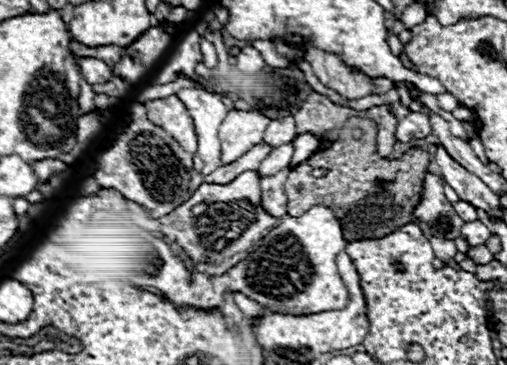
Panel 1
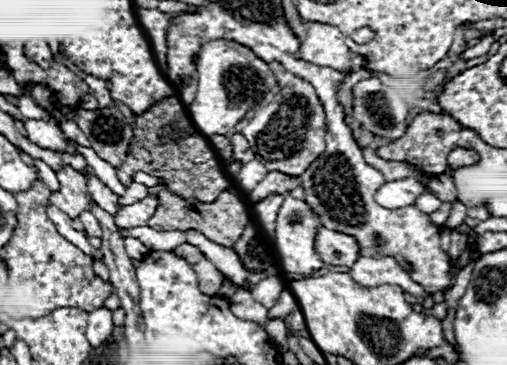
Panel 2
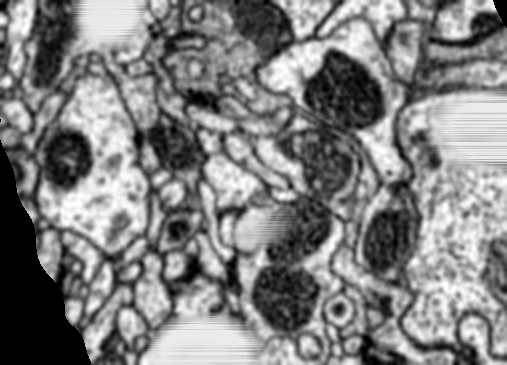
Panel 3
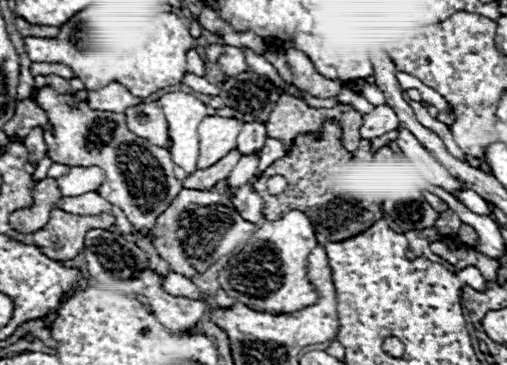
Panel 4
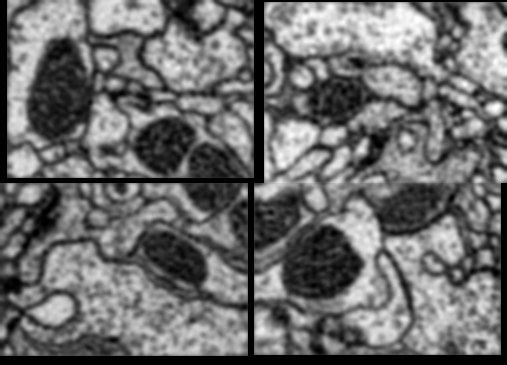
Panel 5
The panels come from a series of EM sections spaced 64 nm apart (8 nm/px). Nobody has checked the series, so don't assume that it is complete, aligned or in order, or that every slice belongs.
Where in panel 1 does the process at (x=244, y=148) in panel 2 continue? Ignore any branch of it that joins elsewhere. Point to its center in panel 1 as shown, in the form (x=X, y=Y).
(x=274, y=200)

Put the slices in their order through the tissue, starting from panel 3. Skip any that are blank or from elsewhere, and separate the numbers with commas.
3, 5, 1, 4, 2

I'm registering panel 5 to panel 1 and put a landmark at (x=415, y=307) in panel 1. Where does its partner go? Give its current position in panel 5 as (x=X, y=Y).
(x=451, y=303)

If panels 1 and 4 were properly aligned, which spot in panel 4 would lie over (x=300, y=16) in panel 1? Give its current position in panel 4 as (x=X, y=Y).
(x=281, y=20)

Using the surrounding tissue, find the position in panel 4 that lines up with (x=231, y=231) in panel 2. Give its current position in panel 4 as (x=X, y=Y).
(x=280, y=114)

